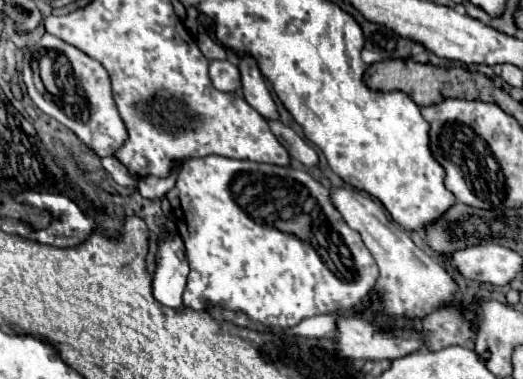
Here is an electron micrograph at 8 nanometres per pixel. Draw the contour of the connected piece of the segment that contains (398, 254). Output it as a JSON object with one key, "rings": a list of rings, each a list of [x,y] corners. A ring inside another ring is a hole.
{"rings":[[[333,187],[331,201],[345,223],[355,229],[379,265],[375,293],[383,293],[385,311],[397,317],[425,317],[445,303],[457,303],[457,283],[427,253],[423,253],[409,235],[387,217],[383,205],[355,187]]]}

